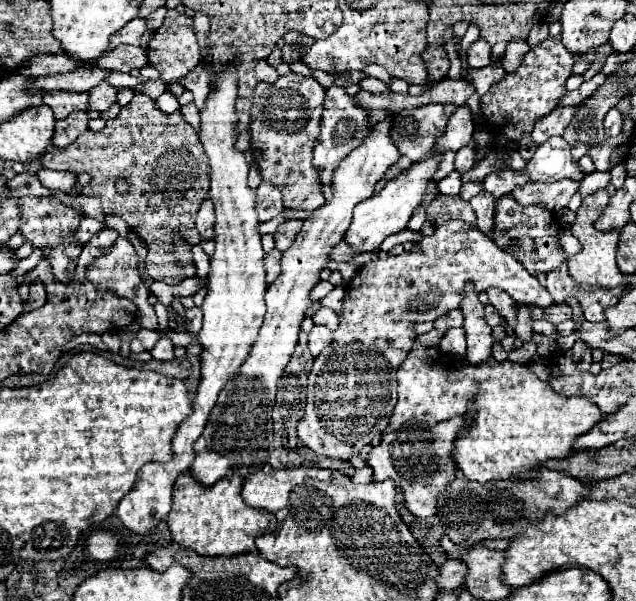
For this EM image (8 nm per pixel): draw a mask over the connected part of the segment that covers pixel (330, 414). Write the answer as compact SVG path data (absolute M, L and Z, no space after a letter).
M449 220L449 222L441 224L431 236L425 236L425 238L417 244L417 248L413 248L411 252L405 252L405 254L401 254L401 256L387 256L387 258L381 258L381 260L377 260L377 262L365 264L365 266L359 268L359 272L351 278L351 282L345 286L345 304L343 304L343 312L339 314L339 322L341 322L341 324L339 324L339 328L333 332L333 342L331 342L331 346L327 346L327 348L315 358L313 368L311 368L311 372L309 372L307 400L311 400L311 404L305 406L305 416L303 416L303 420L299 422L299 426L297 426L297 434L299 434L299 438L303 440L303 444L309 446L311 450L315 450L317 454L323 454L323 456L329 456L329 458L345 458L345 460L347 460L347 458L351 458L353 454L361 452L361 448L363 448L365 444L369 444L369 442L373 440L375 434L383 432L383 430L387 428L387 424L389 424L389 418L391 418L393 408L395 408L395 402L397 402L397 378L395 378L395 370L399 370L401 362L407 358L409 350L413 348L413 340L417 338L417 334L413 332L413 324L415 324L415 322L435 322L439 316L447 314L449 310L459 308L459 306L461 306L461 300L463 300L463 296L465 296L465 286L467 286L467 284L473 284L475 292L485 292L485 290L489 290L489 288L501 288L503 292L507 292L507 294L509 294L515 302L519 302L519 304L531 304L531 306L541 306L541 308L555 304L553 298L549 296L549 292L539 284L539 280L537 280L535 276L531 276L531 274L523 268L523 264L521 264L519 260L515 260L509 252L505 252L505 250L501 250L499 246L495 246L495 242L493 242L491 238L487 238L485 234L479 234L479 230L477 230L475 226L471 226L471 224L463 222L463 220Z

